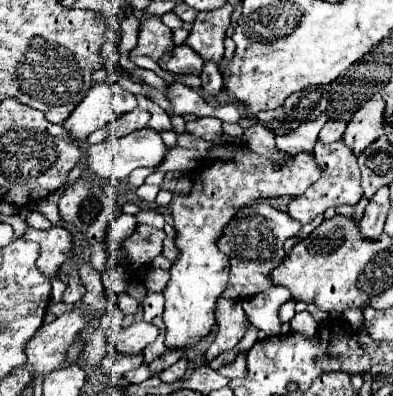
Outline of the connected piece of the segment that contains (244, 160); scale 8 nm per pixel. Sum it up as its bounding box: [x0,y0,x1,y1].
[163,151,319,349]

